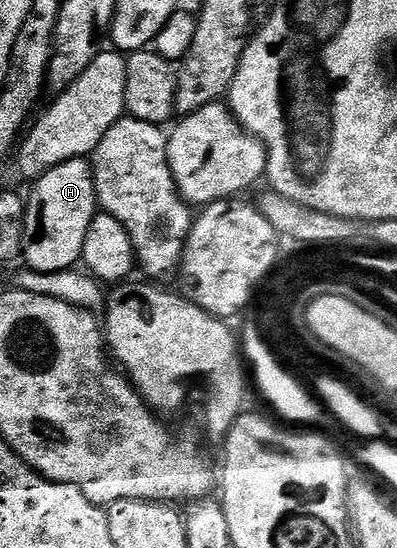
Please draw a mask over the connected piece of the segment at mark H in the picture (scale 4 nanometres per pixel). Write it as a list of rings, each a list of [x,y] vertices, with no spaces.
[[[86,158],[70,159],[53,169],[46,171],[41,178],[34,180],[31,196],[25,199],[25,214],[23,216],[23,253],[22,262],[30,270],[42,274],[70,271],[82,260],[85,233],[89,233],[89,225],[97,214],[95,197],[95,173]]]

